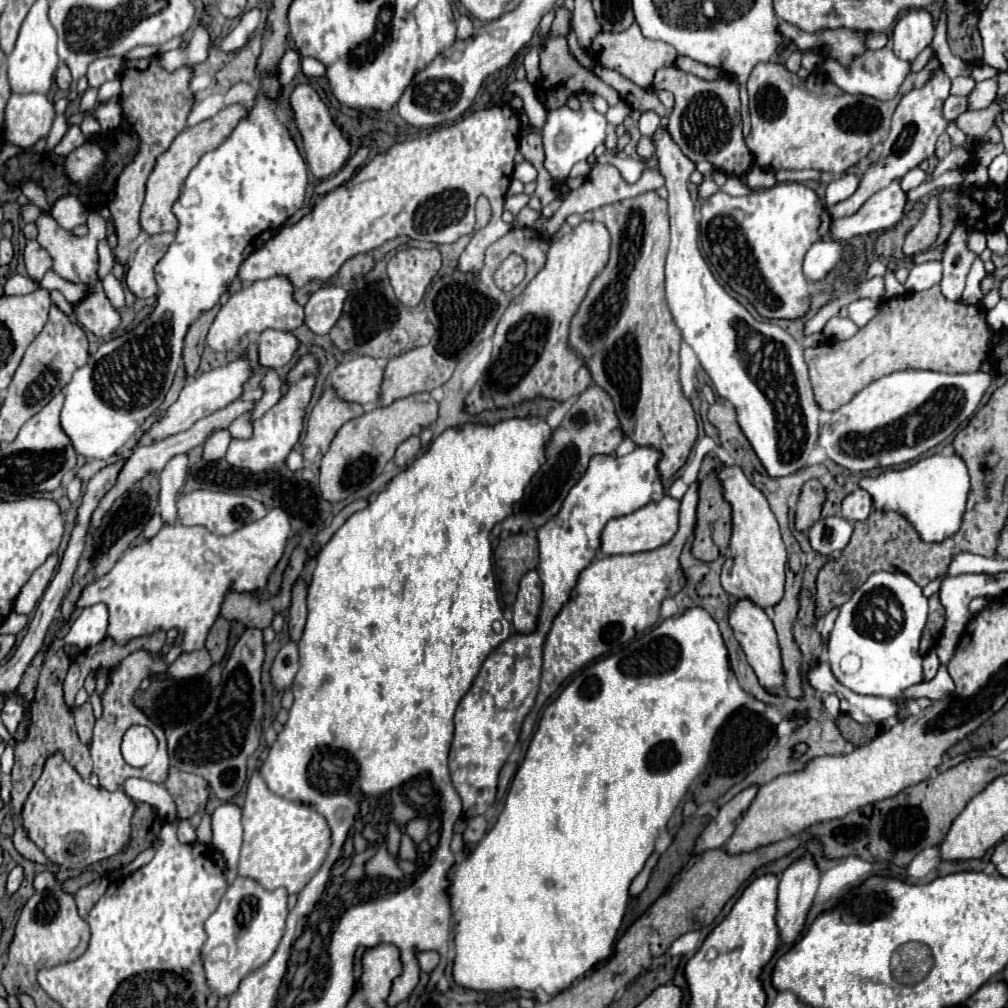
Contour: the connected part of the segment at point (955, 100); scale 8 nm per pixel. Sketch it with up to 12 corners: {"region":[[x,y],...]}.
{"region":[[949,95],[943,105],[947,121],[967,111],[967,97]]}

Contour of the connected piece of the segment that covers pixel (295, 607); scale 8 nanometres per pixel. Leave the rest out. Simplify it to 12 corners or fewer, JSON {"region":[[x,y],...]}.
{"region":[[295,581],[289,633],[299,641],[307,617],[307,585]]}

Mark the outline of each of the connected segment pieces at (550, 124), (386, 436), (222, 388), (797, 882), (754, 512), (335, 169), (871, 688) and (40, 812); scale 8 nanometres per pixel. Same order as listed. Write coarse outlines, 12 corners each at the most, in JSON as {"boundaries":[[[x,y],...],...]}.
{"boundaries":[[[593,107],[547,109],[545,169],[555,181],[605,141]],[[429,393],[347,421],[321,459],[323,499],[345,501],[437,421]],[[247,355],[187,381],[139,445],[181,433],[243,395]],[[809,855],[779,877],[781,943],[801,935],[819,869]],[[719,471],[733,535],[721,571],[731,599],[773,607],[787,551],[765,495]],[[311,85],[289,101],[303,137],[305,162],[317,179],[339,173],[351,157]],[[873,573],[839,607],[835,679],[899,697],[923,681],[923,593]],[[61,753],[21,819],[51,863],[85,869],[121,851],[135,801],[95,789]]]}

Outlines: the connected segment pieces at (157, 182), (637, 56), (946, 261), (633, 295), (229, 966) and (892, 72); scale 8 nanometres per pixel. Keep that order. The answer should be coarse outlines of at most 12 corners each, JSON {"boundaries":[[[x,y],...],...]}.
{"boundaries":[[[229,105],[183,129],[159,155],[141,231],[175,231],[171,205],[203,153],[219,147],[247,109]],[[633,23],[599,33],[591,55],[639,87],[651,87],[677,51]],[[957,225],[943,253],[941,293],[961,301],[973,259],[965,241],[969,229]],[[667,201],[571,215],[611,233],[569,347],[671,479],[697,439],[665,299]],[[235,877],[205,921],[211,993],[271,959],[287,891]],[[889,47],[865,51],[847,69],[823,63],[845,93],[889,101],[911,63]]]}

